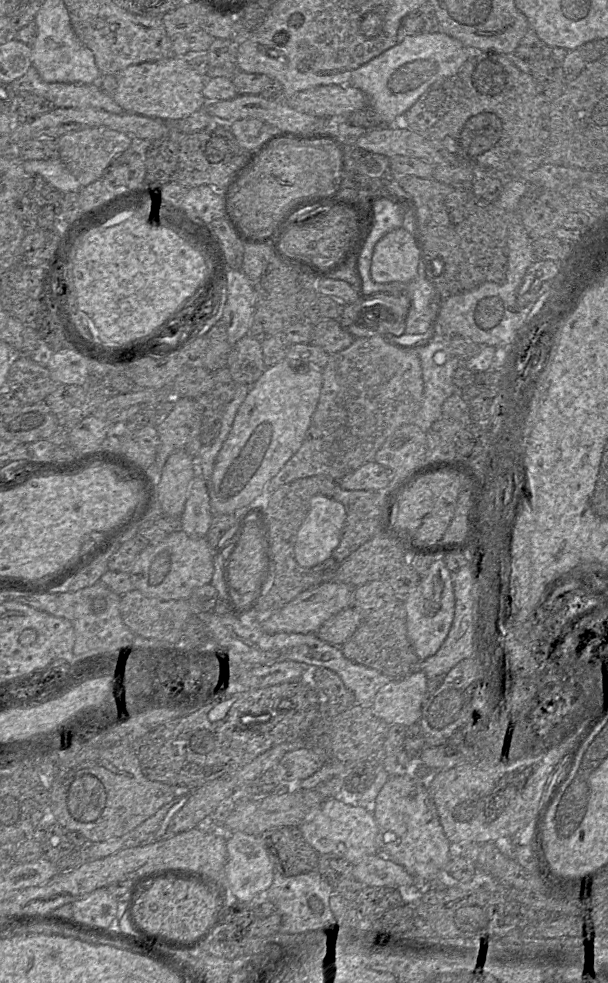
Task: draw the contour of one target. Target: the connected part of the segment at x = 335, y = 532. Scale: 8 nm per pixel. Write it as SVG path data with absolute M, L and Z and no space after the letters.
M324 495L312 496L307 515L295 535L296 562L303 568L311 568L328 559L340 543L345 519L345 508L340 502Z

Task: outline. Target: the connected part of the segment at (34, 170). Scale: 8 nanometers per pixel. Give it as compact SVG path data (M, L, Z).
M60 159L22 161L27 176L41 176L60 192L79 192L82 188Z

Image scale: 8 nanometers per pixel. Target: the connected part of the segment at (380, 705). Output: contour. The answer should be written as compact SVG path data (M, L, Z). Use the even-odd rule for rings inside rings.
M422 670L394 679L374 697L374 714L389 725L409 727L418 723L427 695L428 678Z

